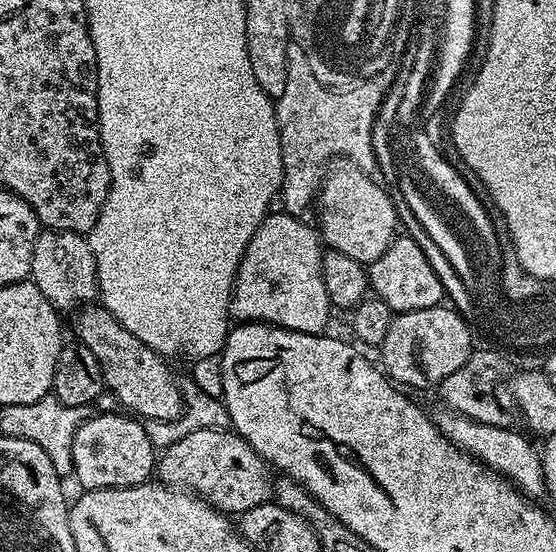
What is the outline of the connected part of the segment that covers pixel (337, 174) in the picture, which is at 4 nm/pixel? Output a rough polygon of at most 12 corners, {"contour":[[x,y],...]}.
{"contour":[[336,157],[317,193],[324,246],[364,267],[397,236],[391,194]]}

